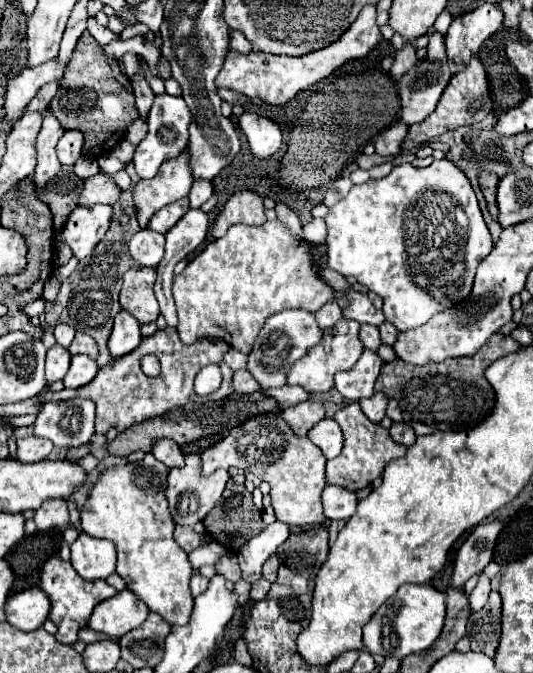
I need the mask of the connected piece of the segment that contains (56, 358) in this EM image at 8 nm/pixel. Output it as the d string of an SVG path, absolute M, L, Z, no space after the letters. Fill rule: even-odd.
M54 345L52 349L48 349L48 355L46 355L46 379L48 379L48 385L58 381L58 379L64 379L68 367L70 367L68 349L64 349L60 345Z

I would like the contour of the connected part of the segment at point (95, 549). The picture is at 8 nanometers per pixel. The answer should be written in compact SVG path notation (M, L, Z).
M86 533L70 545L72 567L82 579L106 579L116 567L116 547L108 539L96 539Z

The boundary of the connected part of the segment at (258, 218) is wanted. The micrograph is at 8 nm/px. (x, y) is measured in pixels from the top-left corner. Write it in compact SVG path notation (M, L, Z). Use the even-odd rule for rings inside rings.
M238 191L234 193L212 227L212 235L222 237L230 225L246 223L250 227L260 227L266 221L262 199L254 191Z

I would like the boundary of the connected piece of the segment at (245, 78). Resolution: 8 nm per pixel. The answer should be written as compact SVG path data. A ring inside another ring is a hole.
M364 7L358 15L358 19L352 23L352 27L332 45L306 53L302 57L280 57L272 53L262 53L262 51L250 51L250 53L240 53L228 49L224 65L216 77L216 87L218 89L232 89L238 93L244 93L248 97L258 97L264 99L272 105L284 105L290 101L298 91L304 91L312 87L314 83L330 77L336 69L340 69L344 63L362 59L380 43L380 29L376 25L376 7Z

